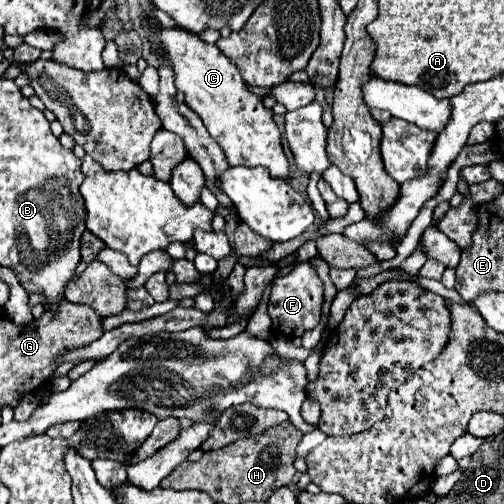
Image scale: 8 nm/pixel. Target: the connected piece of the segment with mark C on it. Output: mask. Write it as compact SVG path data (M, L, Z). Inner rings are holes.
M141 18L141 28L145 30L157 60L173 64L177 90L185 94L185 104L199 114L211 138L223 148L229 166L267 166L273 176L287 178L289 162L281 148L273 114L263 106L259 96L247 90L237 66L231 64L217 46L203 42L197 34L187 32L181 26L165 28L159 20Z

